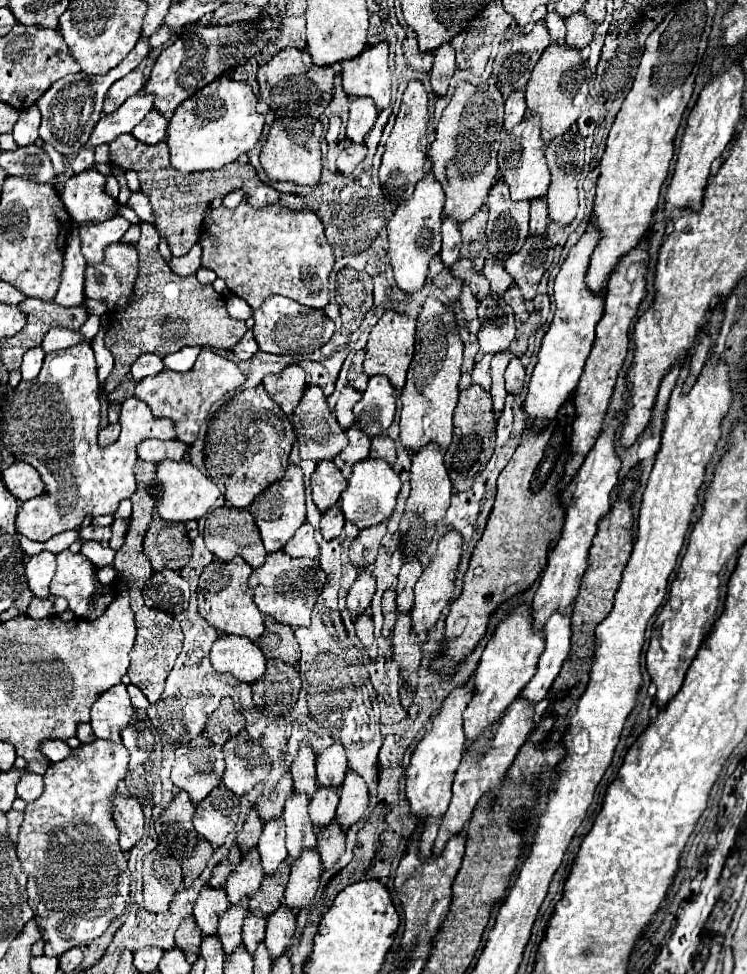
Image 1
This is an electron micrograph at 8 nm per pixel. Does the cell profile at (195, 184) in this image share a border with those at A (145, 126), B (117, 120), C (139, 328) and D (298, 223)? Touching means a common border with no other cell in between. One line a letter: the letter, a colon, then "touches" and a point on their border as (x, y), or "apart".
A: touches (145, 142)
B: touches (118, 136)
C: touches (156, 230)
D: touches (280, 206)

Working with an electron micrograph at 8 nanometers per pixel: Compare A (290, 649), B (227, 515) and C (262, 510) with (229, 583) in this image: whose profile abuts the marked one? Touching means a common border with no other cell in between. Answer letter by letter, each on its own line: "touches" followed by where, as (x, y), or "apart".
A: touches (263, 630)
B: touches (233, 558)
C: apart

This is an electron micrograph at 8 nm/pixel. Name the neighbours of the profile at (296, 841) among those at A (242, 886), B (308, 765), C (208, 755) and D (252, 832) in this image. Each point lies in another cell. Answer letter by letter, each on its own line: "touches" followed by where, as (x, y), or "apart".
A: apart
B: touches (302, 793)
C: apart
D: apart

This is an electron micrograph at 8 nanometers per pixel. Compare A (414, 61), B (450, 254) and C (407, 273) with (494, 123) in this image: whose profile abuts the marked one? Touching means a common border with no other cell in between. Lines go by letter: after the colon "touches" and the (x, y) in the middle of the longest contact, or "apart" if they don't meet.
A: apart
B: touches (453, 219)
C: touches (443, 192)

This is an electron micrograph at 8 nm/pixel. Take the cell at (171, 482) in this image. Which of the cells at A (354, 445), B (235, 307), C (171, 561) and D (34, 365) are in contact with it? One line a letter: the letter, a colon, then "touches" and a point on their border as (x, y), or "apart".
A: apart
B: apart
C: touches (166, 519)
D: apart

